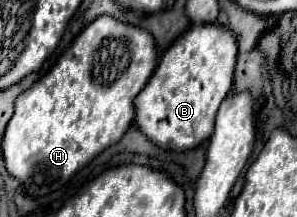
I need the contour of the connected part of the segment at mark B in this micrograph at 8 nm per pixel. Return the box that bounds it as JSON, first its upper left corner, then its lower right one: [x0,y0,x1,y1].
[135,23,237,151]

